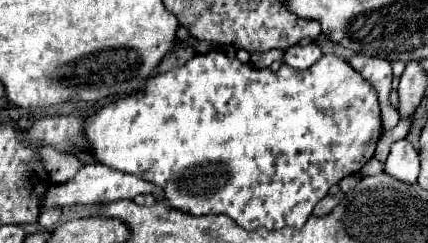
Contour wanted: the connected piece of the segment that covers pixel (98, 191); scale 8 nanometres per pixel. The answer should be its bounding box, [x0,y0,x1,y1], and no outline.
[43,163,163,209]

